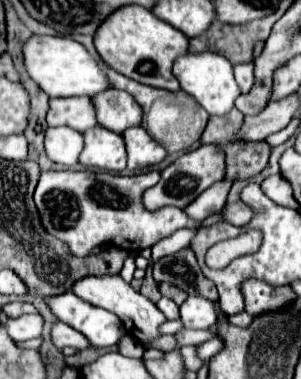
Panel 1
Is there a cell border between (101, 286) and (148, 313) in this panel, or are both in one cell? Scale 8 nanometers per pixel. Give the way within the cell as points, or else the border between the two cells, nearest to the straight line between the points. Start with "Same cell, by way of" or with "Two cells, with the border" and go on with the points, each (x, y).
Same cell, by way of (128, 296)

